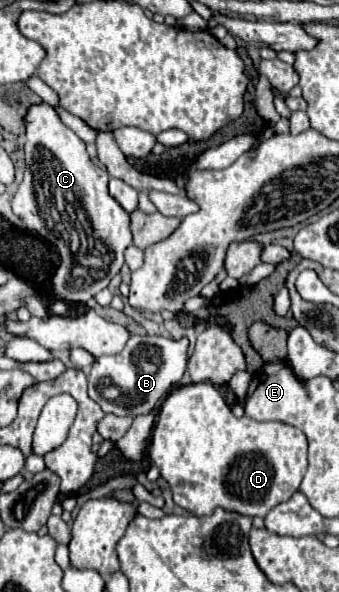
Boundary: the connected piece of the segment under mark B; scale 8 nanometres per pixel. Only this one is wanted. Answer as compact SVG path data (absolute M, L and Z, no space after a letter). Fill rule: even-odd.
M133 335L123 353L111 355L111 357L99 357L93 363L93 369L89 373L89 397L101 405L105 413L119 415L119 417L135 417L135 415L147 415L147 411L155 411L157 405L173 391L173 387L181 381L189 357L189 339L171 339L163 335ZM115 385L121 389L121 395L125 395L123 401L107 401L101 395L101 387Z

